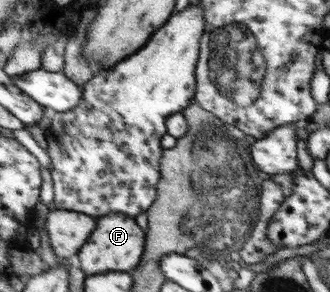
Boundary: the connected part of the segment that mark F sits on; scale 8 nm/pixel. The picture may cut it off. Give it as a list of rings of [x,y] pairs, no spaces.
[[[124,212],[100,217],[97,222],[98,232],[94,232],[94,240],[89,240],[77,257],[77,262],[86,275],[95,276],[112,271],[136,270],[142,263],[142,259],[145,258],[148,239],[146,230],[136,222],[135,218],[126,216]]]

